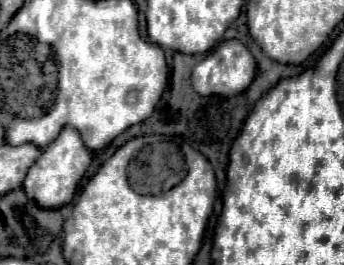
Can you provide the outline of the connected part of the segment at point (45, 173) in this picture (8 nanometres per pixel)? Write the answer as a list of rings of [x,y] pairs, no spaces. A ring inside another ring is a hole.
[[[64,127],[62,133],[58,135],[58,139],[54,143],[50,143],[42,151],[40,159],[28,169],[28,175],[24,181],[24,191],[30,199],[34,199],[44,209],[60,209],[74,199],[76,187],[78,187],[84,171],[88,169],[90,161],[92,161],[92,157],[88,153],[88,149],[84,147],[78,131],[72,127]]]

